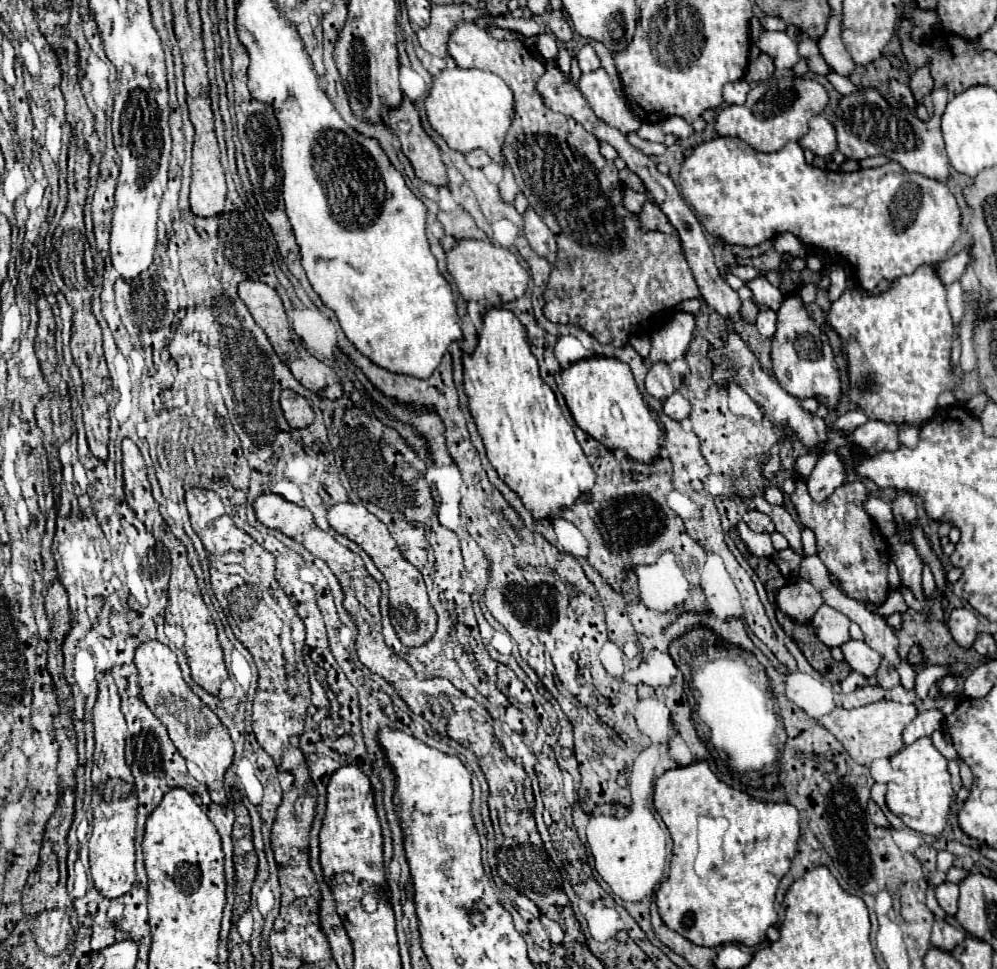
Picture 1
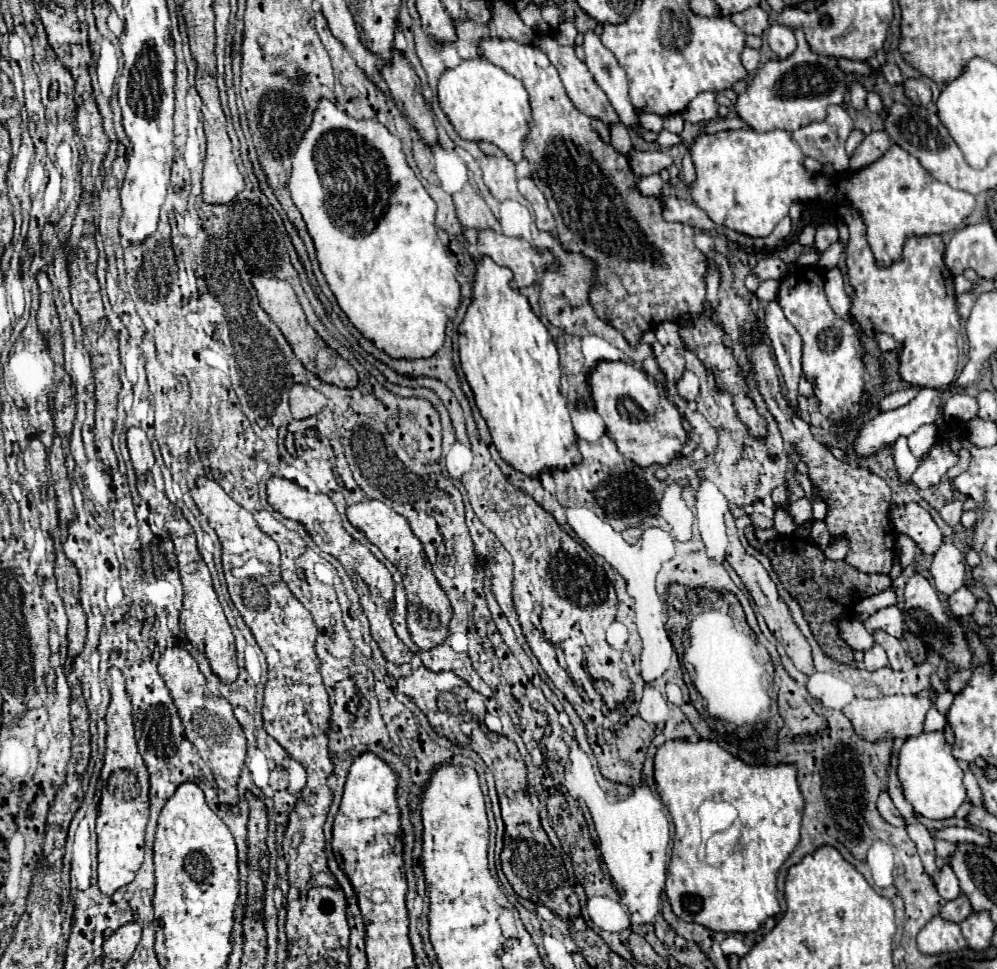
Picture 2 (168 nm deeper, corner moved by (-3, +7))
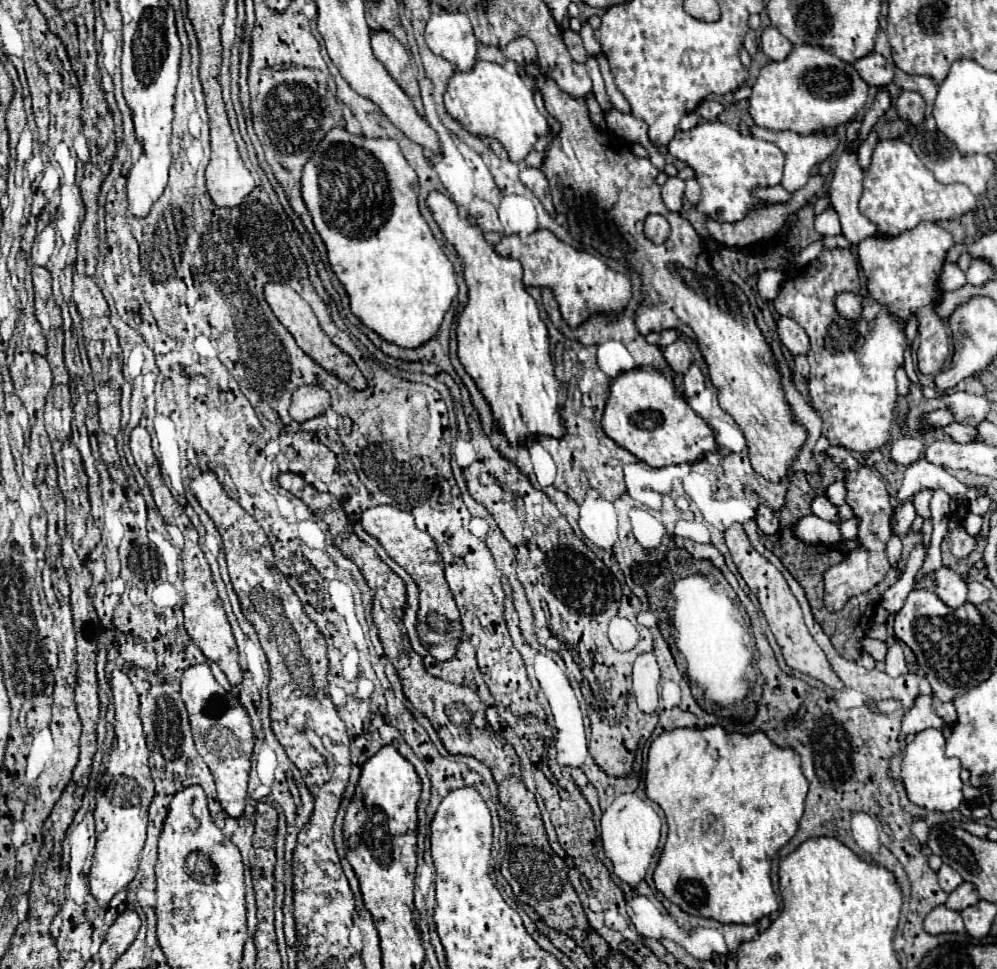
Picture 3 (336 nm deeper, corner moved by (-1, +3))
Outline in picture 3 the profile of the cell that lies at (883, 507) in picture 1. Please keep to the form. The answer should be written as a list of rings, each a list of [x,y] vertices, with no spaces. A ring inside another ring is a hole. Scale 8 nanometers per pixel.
[[[922,490],[922,492],[918,492],[918,494],[914,496],[914,500],[912,500],[912,504],[914,504],[914,508],[916,508],[916,514],[922,516],[924,520],[930,518],[930,508],[928,508],[930,498],[932,498],[932,490]]]

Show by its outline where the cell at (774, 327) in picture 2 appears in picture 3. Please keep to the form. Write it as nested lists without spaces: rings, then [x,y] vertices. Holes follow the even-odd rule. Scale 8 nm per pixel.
[[[780,318],[780,320],[776,320],[776,328],[778,328],[780,342],[790,350],[792,356],[800,356],[800,354],[808,352],[808,348],[810,348],[808,336],[798,322],[794,322],[792,318]]]

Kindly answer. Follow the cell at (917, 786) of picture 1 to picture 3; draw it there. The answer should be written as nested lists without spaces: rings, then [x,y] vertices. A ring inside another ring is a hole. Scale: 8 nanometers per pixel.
[[[928,728],[914,736],[914,740],[906,746],[902,758],[900,778],[904,782],[906,794],[910,802],[930,812],[952,812],[958,810],[962,802],[962,780],[960,780],[960,760],[946,758],[944,754],[944,736],[940,730]]]

